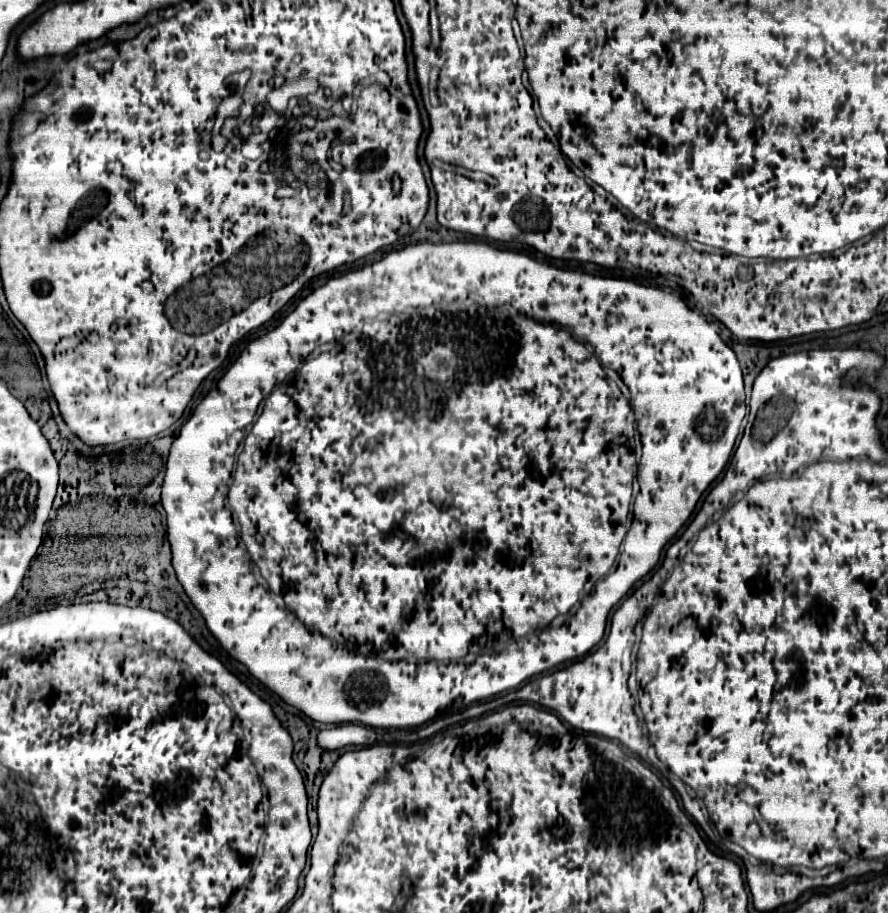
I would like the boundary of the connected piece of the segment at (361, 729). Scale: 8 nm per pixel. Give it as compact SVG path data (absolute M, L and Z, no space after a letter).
M342 724L318 734L318 744L324 750L338 750L344 746L366 746L370 744L370 728L360 724Z

